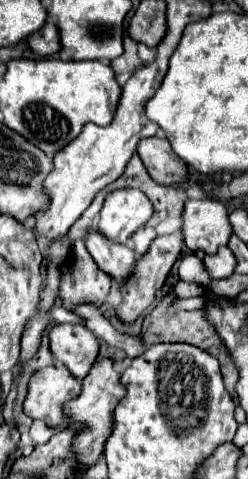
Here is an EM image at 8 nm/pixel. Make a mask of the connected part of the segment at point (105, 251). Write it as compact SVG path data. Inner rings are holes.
M92 227L86 235L86 247L96 261L96 265L108 273L112 279L118 281L118 285L124 285L128 277L132 277L132 265L136 265L134 251L126 245L116 245L102 237L96 227Z

